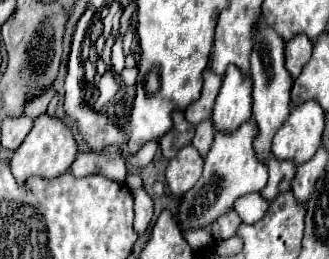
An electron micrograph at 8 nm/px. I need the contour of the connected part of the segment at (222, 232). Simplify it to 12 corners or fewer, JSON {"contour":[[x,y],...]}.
{"contour":[[234,210],[212,224],[214,238],[234,236],[240,216]]}

